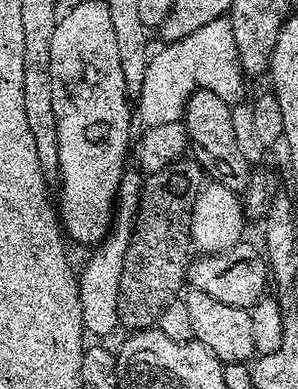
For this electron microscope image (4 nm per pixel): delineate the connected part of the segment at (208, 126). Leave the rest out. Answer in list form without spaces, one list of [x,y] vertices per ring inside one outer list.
[[[197,89],[185,106],[182,117],[183,128],[188,132],[191,155],[197,164],[213,181],[224,184],[232,192],[242,194],[248,188],[250,165],[238,146],[238,137],[234,134],[233,105],[218,98],[216,93],[206,89]]]

